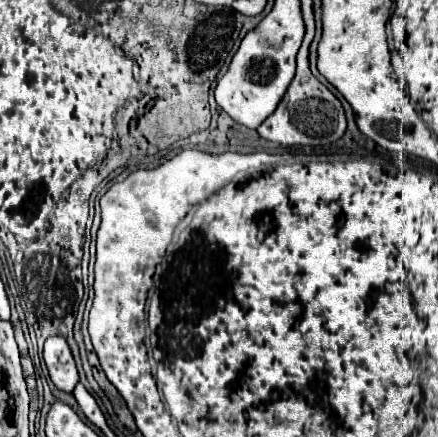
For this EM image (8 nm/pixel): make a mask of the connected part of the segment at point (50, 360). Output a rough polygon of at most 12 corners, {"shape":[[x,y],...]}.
{"shape":[[50,336],[43,357],[54,386],[72,392],[78,370],[66,340]]}

